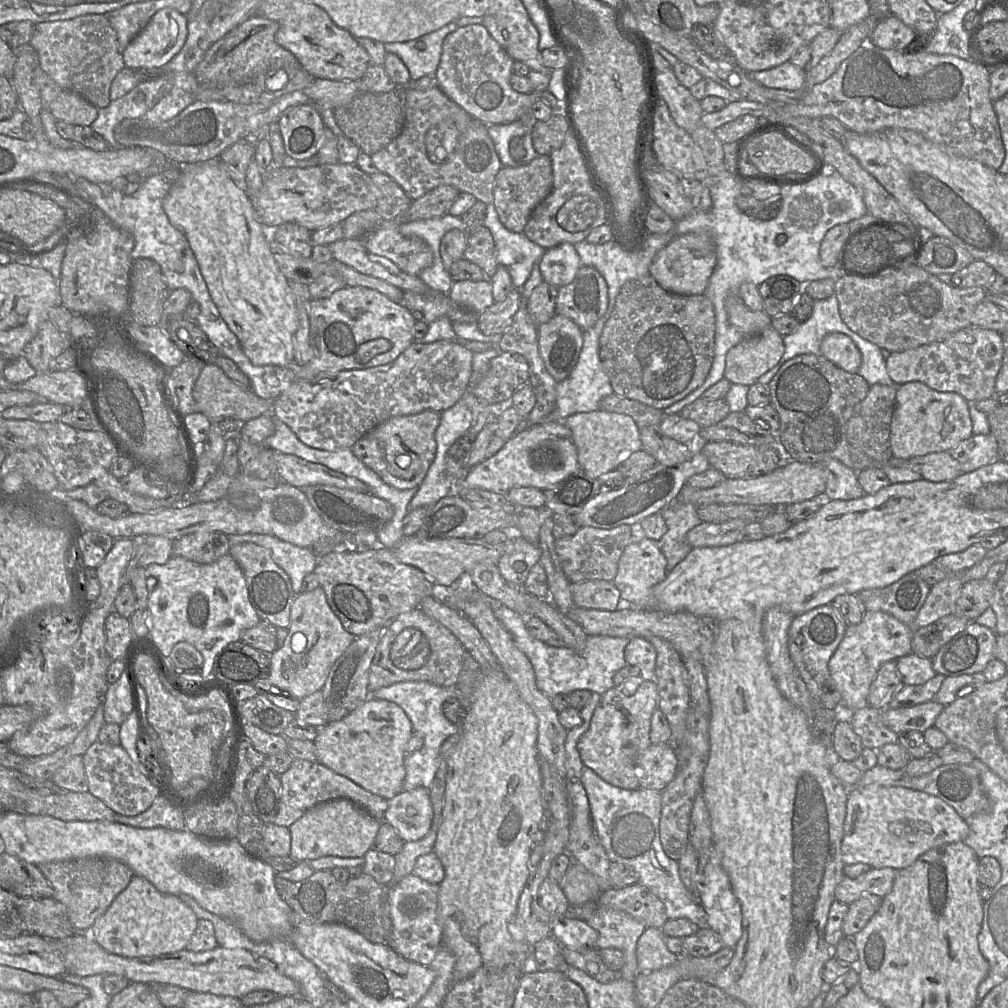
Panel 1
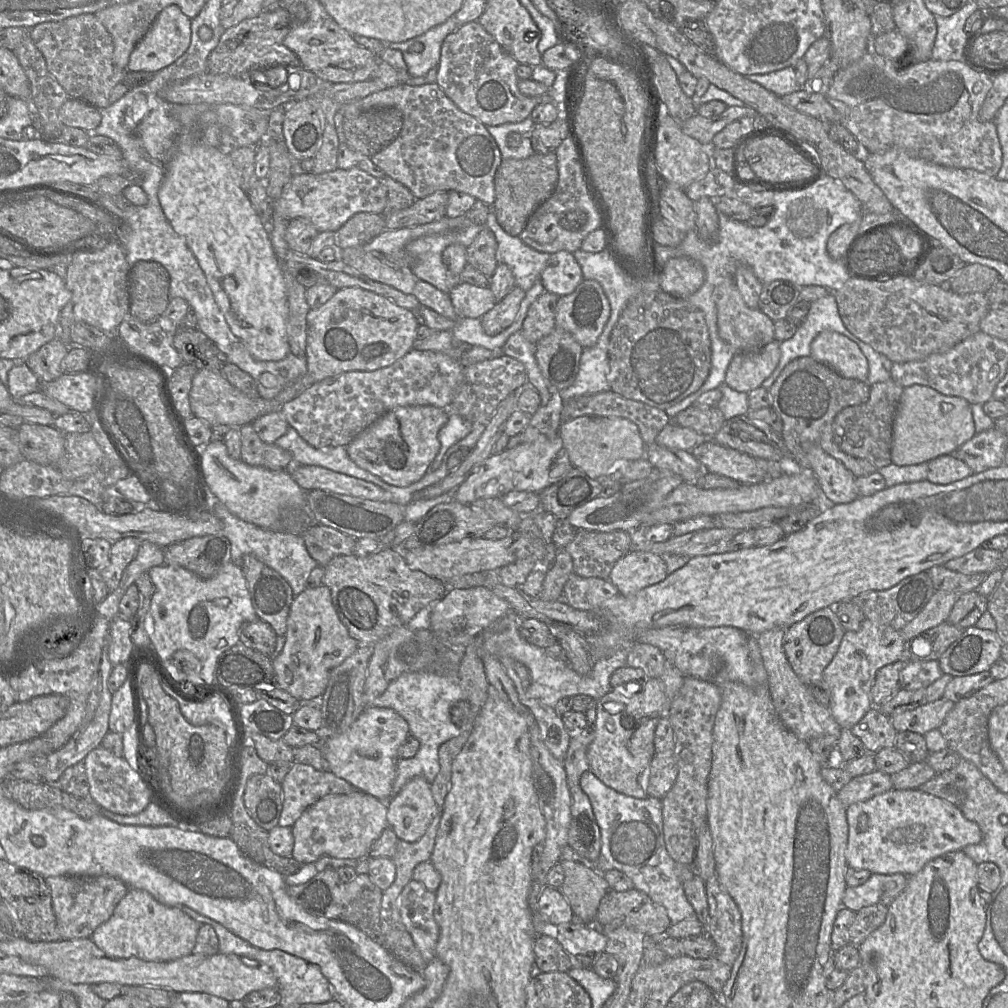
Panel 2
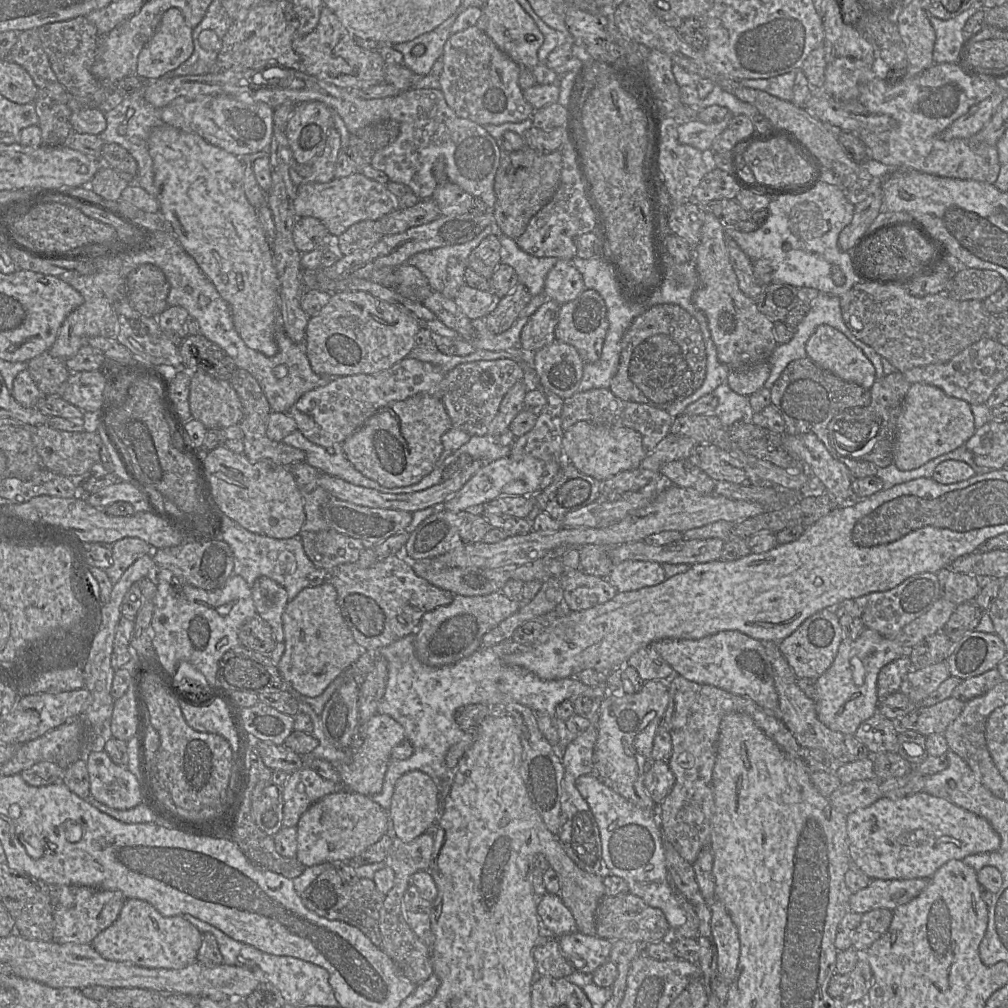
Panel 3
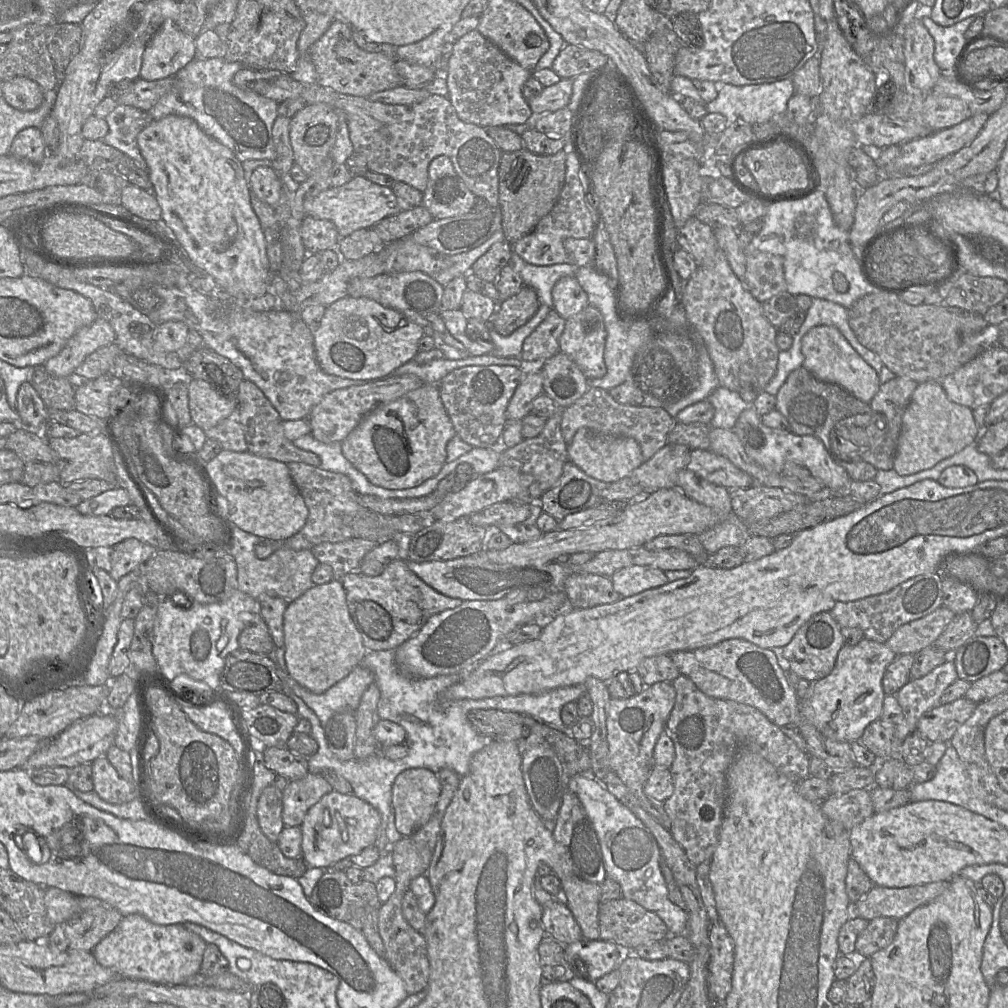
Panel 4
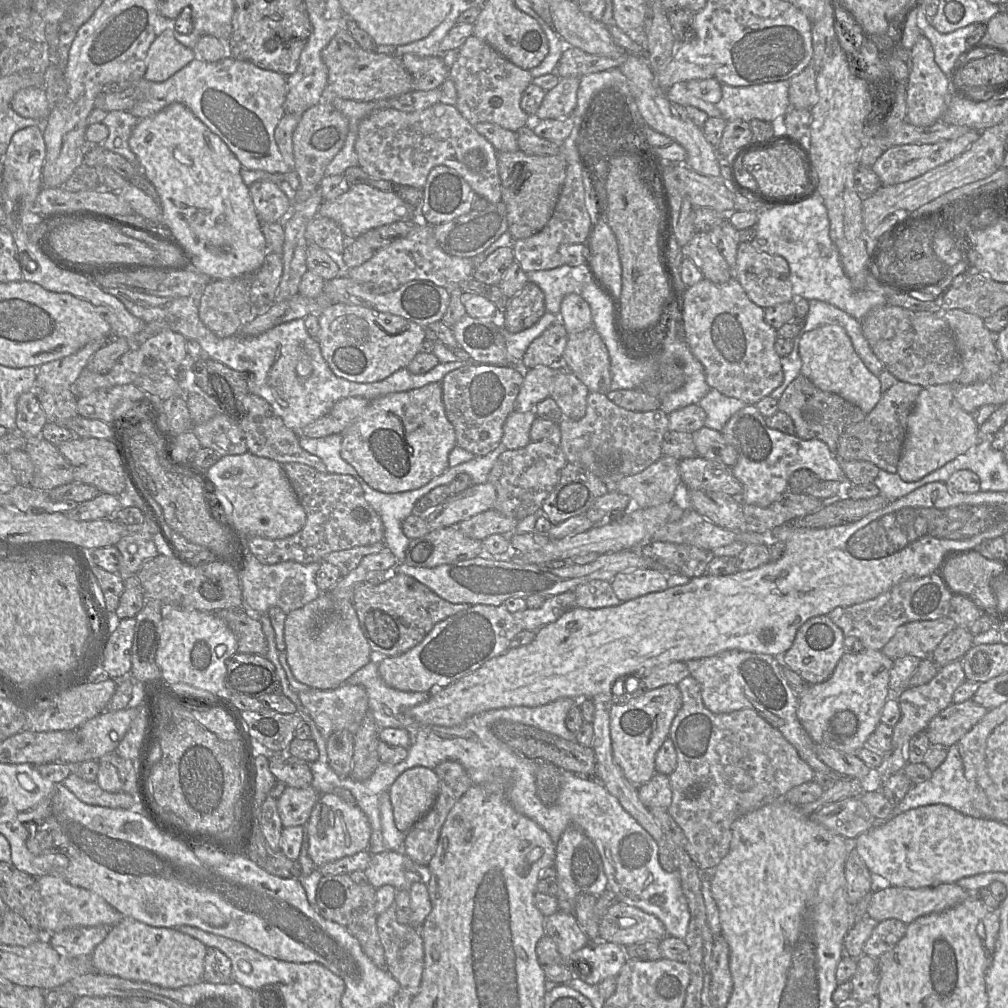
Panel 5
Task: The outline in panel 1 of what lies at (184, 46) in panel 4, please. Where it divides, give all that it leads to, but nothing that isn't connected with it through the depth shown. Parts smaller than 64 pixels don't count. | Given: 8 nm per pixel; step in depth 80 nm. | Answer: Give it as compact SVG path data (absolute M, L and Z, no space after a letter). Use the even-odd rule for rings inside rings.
M174 8L157 11L123 52L124 65L131 69L165 66L183 47L187 38L187 17Z

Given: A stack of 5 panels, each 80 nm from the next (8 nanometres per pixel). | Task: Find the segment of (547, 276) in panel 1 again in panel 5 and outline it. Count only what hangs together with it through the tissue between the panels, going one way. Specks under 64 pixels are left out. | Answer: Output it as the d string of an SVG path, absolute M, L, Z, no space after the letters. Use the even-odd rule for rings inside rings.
M571 293L563 298L558 317L568 335L593 326L590 306L580 294Z

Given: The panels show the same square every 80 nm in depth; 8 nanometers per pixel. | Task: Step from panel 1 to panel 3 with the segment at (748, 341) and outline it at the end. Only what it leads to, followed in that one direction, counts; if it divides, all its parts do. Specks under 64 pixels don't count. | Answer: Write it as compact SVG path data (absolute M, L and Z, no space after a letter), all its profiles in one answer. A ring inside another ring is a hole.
M768 360L750 367L731 370L726 382L736 393L749 397L764 387L770 371L771 364Z

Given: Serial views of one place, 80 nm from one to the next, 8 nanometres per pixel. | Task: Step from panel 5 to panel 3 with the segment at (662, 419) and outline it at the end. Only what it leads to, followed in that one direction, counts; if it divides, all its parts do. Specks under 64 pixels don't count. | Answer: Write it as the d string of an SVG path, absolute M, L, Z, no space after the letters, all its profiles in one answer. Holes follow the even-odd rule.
M597 388L577 392L564 400L562 407L563 431L567 431L579 421L631 428L641 435L644 450L649 454L655 449L657 444L670 433L674 418L663 409L643 403L625 401L615 396L609 388Z

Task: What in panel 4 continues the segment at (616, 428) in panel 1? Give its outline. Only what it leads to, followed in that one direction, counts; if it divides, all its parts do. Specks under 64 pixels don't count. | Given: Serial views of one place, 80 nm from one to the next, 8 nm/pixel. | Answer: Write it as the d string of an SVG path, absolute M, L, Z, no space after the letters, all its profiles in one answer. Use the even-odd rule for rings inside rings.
M586 428L577 430L571 443L567 445L567 454L568 460L585 474L606 484L629 476L643 463L641 448L633 438L598 435Z

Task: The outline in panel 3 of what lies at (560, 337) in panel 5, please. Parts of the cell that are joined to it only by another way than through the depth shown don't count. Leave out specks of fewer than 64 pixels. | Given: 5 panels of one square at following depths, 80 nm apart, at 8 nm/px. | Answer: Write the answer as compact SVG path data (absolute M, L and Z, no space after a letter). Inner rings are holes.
M548 299L529 318L521 331L522 352L534 353L555 340L555 329L559 321L560 304Z

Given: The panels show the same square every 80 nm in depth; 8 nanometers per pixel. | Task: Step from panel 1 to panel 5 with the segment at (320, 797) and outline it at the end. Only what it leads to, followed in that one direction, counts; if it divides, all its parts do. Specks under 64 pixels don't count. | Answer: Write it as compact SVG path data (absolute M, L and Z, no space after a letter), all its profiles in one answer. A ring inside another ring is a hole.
M312 785L306 788L288 786L277 799L283 827L304 826L320 795Z

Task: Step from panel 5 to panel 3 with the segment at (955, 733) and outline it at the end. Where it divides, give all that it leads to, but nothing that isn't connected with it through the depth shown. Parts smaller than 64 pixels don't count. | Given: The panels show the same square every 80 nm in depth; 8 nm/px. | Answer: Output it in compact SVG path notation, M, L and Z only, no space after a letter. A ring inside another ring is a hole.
M950 697L935 705L917 707L901 717L896 724L900 730L911 730L924 736L943 734L964 706L964 701Z

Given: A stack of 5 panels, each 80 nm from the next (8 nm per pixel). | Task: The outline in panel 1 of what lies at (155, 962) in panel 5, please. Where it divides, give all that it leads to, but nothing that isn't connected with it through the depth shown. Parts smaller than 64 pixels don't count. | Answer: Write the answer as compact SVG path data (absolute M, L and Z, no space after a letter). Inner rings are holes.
M134 875L128 886L118 894L105 913L95 920L89 934L109 953L127 958L154 957L186 949L197 923L195 913L179 896L162 893L144 877Z

